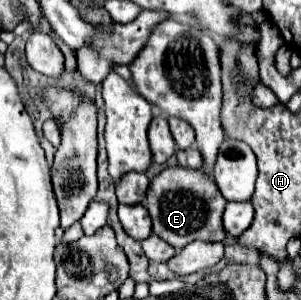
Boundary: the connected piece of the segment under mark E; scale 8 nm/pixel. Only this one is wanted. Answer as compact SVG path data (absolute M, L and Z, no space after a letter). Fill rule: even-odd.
M166 168L160 172L148 188L148 212L152 218L154 232L174 246L176 250L184 248L194 240L202 242L222 242L226 230L222 228L222 212L226 200L220 196L218 186L202 172L194 172L188 168Z

